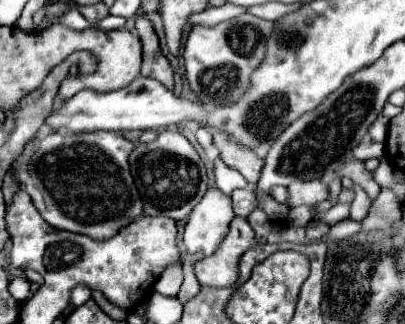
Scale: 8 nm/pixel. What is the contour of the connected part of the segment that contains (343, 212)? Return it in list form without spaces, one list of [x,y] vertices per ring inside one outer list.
[[[337,203],[337,205],[331,207],[329,211],[321,213],[319,219],[325,221],[327,225],[335,225],[335,223],[339,223],[339,221],[343,221],[343,219],[349,217],[349,207],[351,207],[349,203]]]

